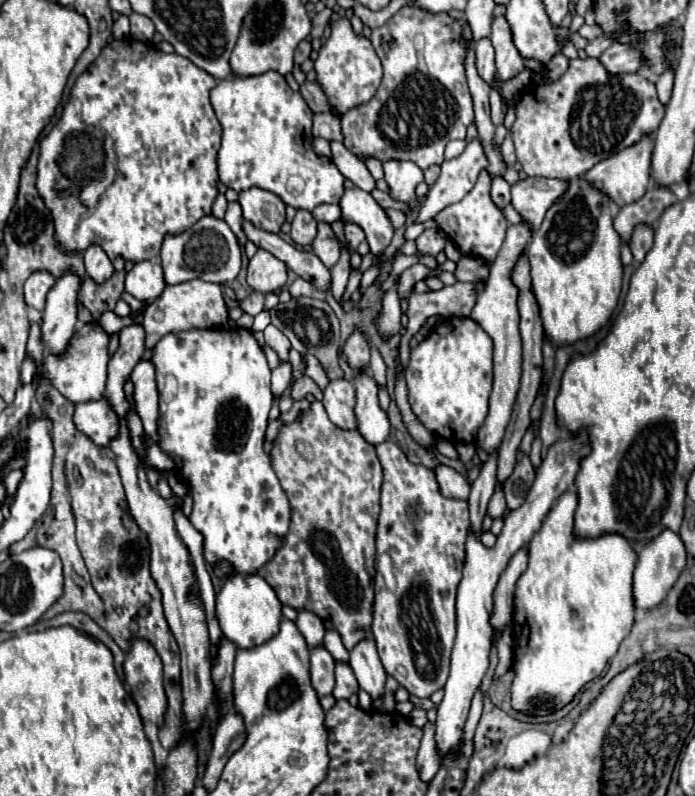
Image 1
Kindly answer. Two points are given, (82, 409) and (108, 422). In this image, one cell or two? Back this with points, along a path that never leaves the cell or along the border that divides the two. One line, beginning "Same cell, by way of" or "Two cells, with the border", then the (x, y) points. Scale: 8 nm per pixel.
Same cell, by way of (99, 417)

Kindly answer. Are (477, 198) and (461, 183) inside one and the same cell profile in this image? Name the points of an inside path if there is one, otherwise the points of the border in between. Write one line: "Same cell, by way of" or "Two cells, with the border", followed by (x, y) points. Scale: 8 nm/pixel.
Two cells, with the border (433, 219), (433, 216), (438, 215), (449, 204), (462, 200), (467, 195), (467, 192), (474, 188), (479, 172), (482, 172), (487, 167)

